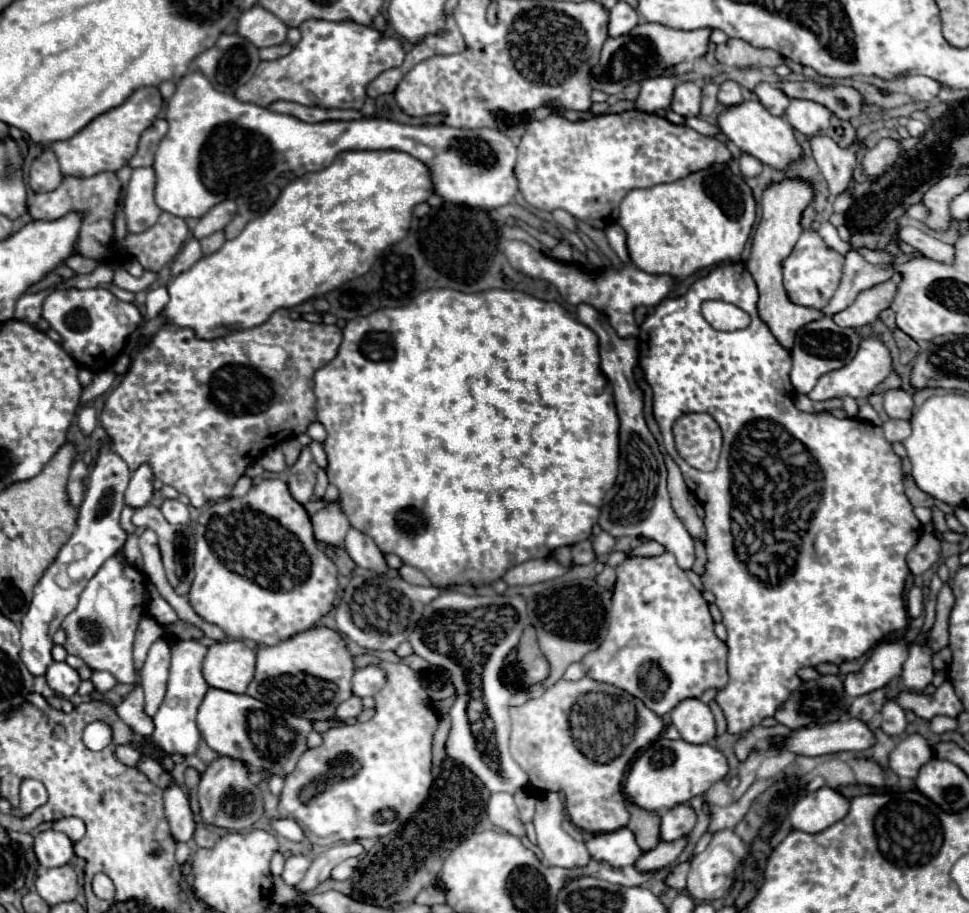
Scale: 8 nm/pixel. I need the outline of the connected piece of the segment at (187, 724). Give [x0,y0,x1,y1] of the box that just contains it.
[154,639,208,755]

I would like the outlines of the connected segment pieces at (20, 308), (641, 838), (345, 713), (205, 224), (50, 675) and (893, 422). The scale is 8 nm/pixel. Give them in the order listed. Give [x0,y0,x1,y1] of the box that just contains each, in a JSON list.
[[14,289,52,325],[626,799,660,851],[336,695,362,721],[192,201,236,239],[46,663,82,697],[882,419,910,443]]

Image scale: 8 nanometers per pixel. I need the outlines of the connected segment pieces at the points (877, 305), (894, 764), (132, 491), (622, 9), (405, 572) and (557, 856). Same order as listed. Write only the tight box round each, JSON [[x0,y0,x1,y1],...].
[[834,275,900,329],[890,735,932,779],[126,463,152,509],[608,1,640,37],[398,565,428,585],[534,793,590,867]]

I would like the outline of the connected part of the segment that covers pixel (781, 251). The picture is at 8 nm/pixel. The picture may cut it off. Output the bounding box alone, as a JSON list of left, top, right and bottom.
[746,179,822,351]

